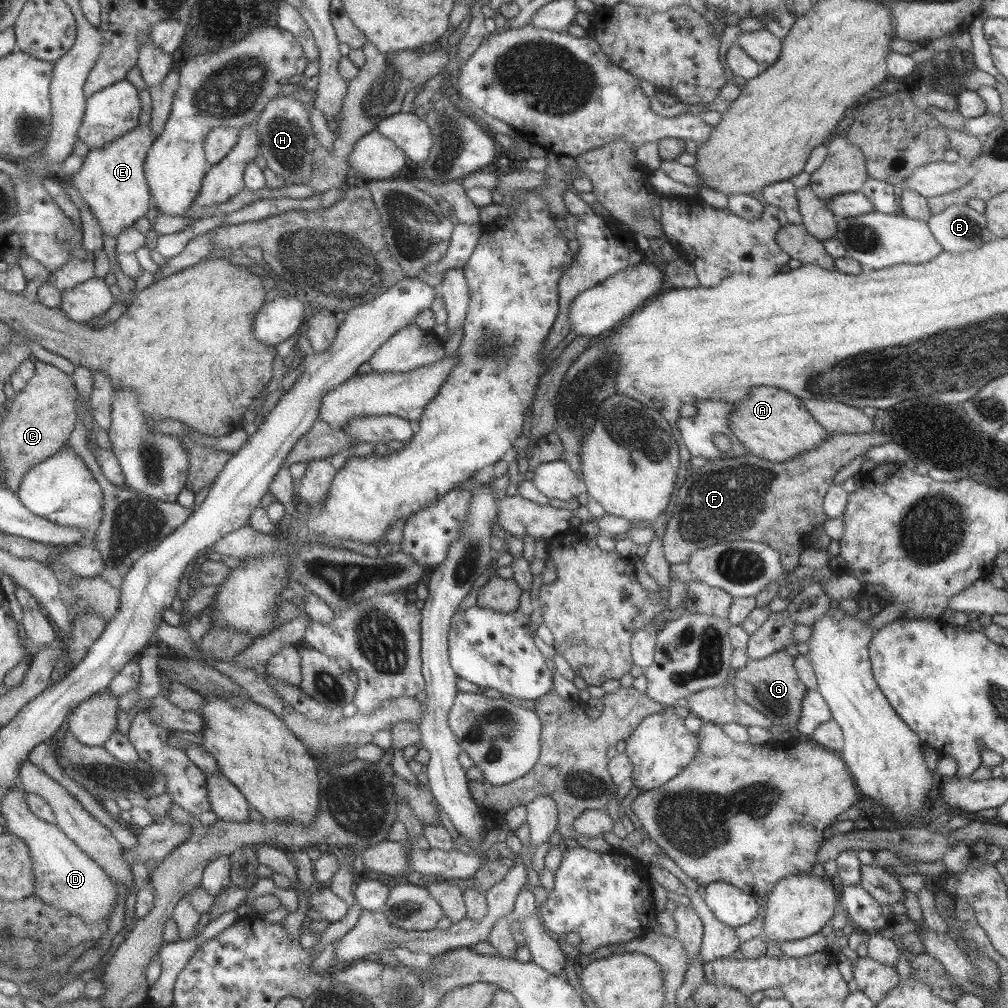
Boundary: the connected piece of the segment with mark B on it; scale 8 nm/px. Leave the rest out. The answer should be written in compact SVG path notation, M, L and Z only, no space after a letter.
M951 204L931 215L926 223L942 250L955 254L973 252L996 238L987 228L985 217L965 204Z

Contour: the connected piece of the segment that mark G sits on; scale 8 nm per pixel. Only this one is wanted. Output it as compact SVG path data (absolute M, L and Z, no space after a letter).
M784 650L771 653L759 660L749 659L745 666L736 669L729 681L733 684L733 692L739 700L743 700L745 704L749 704L757 712L767 716L771 720L771 725L783 726L785 730L791 732L796 729L801 700L807 690L797 676L793 661L794 657Z

